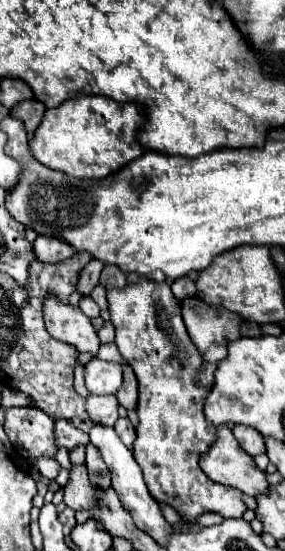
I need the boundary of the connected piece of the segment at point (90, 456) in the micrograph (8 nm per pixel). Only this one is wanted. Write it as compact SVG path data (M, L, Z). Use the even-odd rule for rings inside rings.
M94 444L86 446L86 468L90 474L90 482L92 486L96 486L98 490L108 490L110 488L110 470L104 464L102 456L98 454L98 448Z

